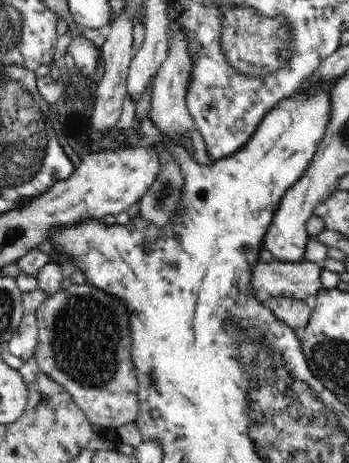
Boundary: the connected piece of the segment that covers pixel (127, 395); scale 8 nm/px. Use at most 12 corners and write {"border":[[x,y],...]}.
{"border":[[89,283],[34,312],[39,371],[93,426],[136,422],[129,308]]}

